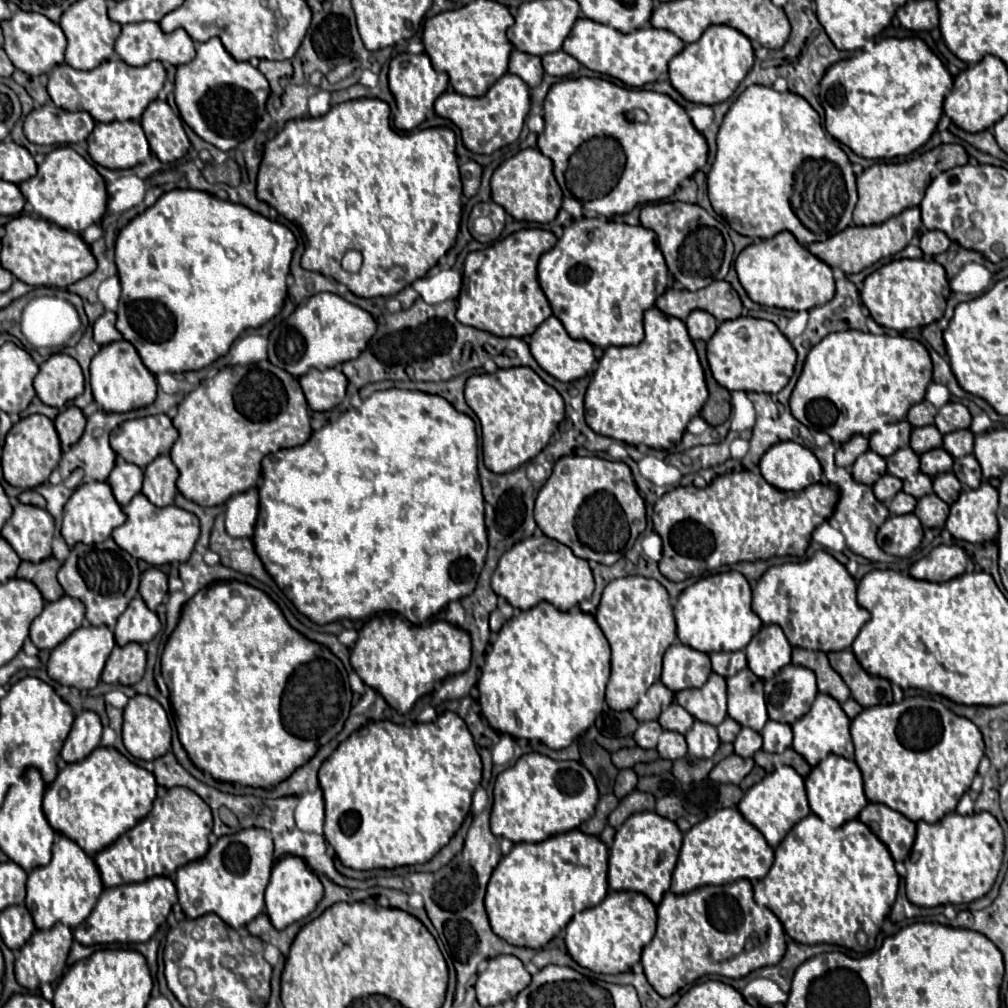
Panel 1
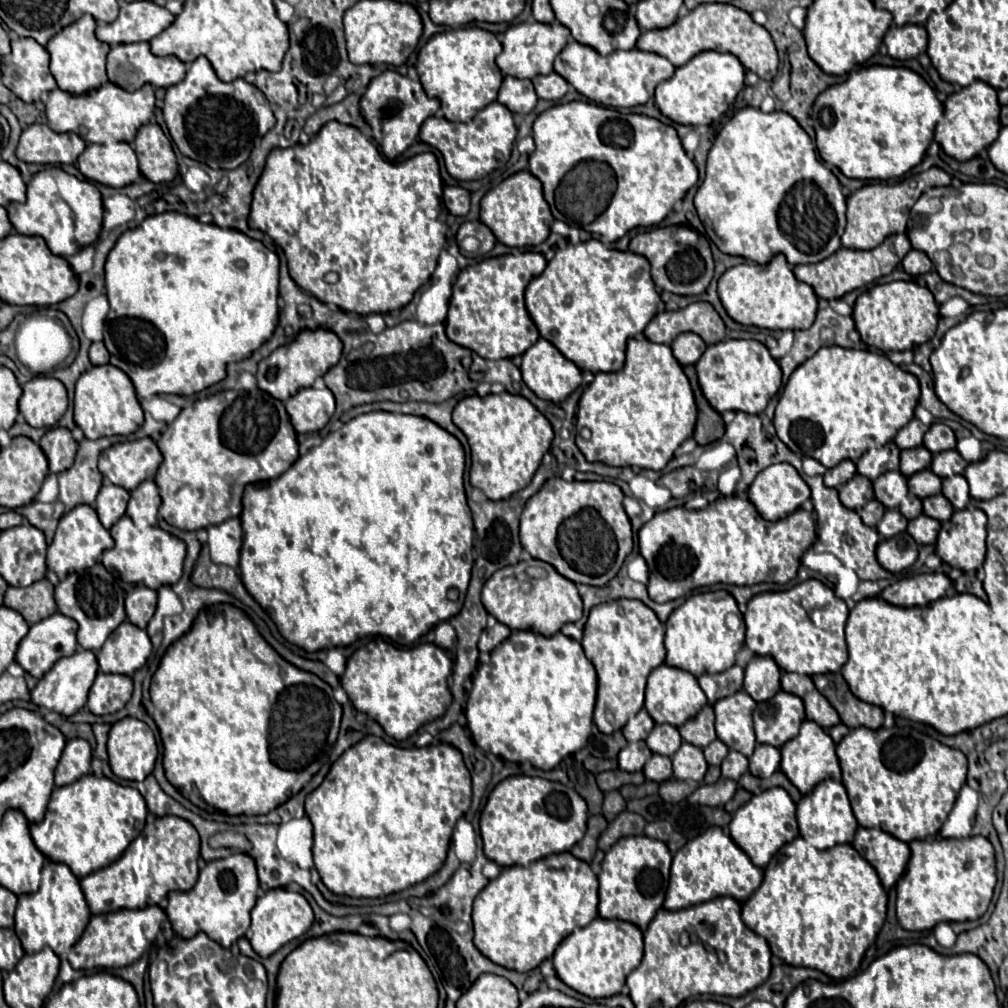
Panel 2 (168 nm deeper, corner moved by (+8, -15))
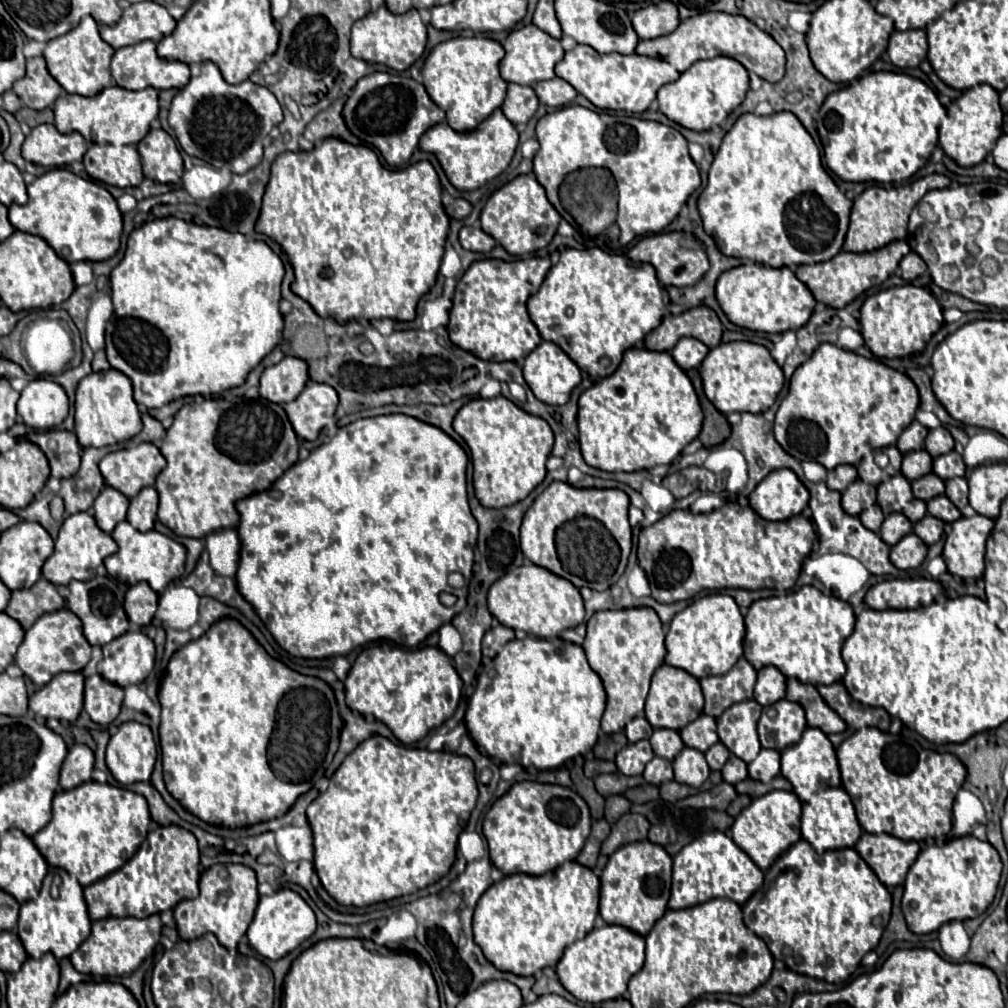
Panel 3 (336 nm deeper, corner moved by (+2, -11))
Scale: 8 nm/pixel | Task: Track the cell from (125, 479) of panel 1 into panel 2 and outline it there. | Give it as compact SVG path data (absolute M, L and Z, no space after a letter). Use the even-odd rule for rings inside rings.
M106 482L100 488L98 498L96 498L96 512L104 528L112 528L112 524L116 524L124 516L128 498L130 494L124 488L114 486L110 482Z

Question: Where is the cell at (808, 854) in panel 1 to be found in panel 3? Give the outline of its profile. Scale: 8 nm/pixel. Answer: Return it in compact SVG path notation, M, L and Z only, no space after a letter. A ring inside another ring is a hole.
M800 840L766 870L764 886L742 906L742 912L744 924L768 944L776 960L784 960L794 972L840 984L854 974L864 954L880 942L882 930L890 920L890 908L890 892L854 848L830 850L820 856L806 840Z

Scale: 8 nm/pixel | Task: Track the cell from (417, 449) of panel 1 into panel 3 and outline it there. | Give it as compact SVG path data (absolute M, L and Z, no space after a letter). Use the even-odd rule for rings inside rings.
M386 414L386 416L374 416L374 418L362 418L356 420L344 428L338 430L338 434L328 442L318 446L306 460L296 462L290 470L286 470L274 484L272 494L268 492L254 492L242 500L238 500L236 508L240 512L238 522L238 534L242 540L242 552L240 552L240 566L236 572L238 590L250 604L254 604L256 612L276 638L276 642L290 652L292 656L300 658L328 658L328 656L346 656L354 648L386 638L400 646L414 648L420 644L428 634L436 632L442 624L450 622L456 614L460 614L466 606L468 590L464 588L452 588L448 584L448 576L452 572L460 572L466 580L472 578L472 564L474 564L474 544L478 538L478 522L470 512L468 494L466 494L466 466L468 466L468 454L464 448L452 440L444 430L438 426L432 426L428 422L422 422L418 418L406 416L406 414ZM440 592L452 592L458 596L458 602L452 608L446 608L440 604L438 594Z

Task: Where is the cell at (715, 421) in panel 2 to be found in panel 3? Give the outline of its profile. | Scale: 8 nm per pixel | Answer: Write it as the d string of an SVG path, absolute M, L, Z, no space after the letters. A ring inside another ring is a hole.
M700 394L700 404L704 410L704 424L702 424L698 438L706 448L718 446L730 436L730 424L726 420L726 416L722 412L718 412L704 394Z

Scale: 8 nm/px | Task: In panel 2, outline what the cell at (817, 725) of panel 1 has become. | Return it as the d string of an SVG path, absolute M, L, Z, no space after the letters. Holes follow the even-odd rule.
M812 720L802 722L800 734L796 738L792 738L790 742L786 742L780 748L780 752L782 752L780 770L800 790L800 794L812 792L812 788L816 784L820 784L820 780L826 780L826 778L840 782L840 764L838 764L838 758L836 758L834 742L816 722L812 722Z

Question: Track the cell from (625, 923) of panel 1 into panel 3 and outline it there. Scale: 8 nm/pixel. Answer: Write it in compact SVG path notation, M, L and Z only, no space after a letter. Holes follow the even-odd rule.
M606 924L594 928L586 936L574 940L556 964L558 978L562 986L582 1002L598 1004L604 1000L614 1000L626 996L630 978L644 966L644 938L630 928Z

